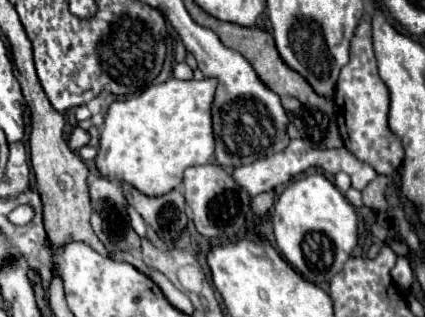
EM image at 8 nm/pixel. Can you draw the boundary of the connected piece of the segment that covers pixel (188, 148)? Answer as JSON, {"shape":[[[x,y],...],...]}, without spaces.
{"shape":[[[177,80],[149,86],[139,96],[113,102],[101,128],[97,168],[109,180],[133,184],[147,196],[161,196],[177,188],[189,166],[213,160],[211,104],[217,80]]]}

